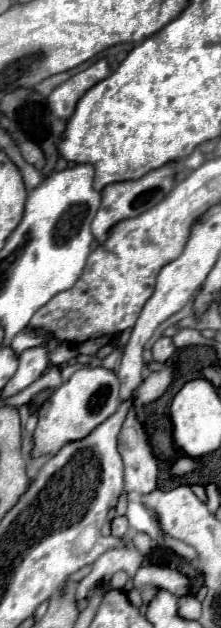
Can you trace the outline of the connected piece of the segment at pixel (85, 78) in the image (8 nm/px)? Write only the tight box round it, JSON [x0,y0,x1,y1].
[47,58,109,120]

